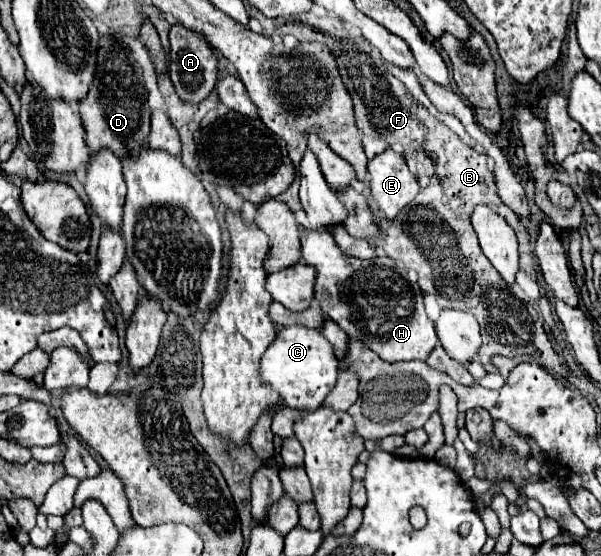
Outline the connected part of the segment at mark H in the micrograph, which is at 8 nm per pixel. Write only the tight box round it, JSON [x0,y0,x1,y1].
[301,229,437,361]

